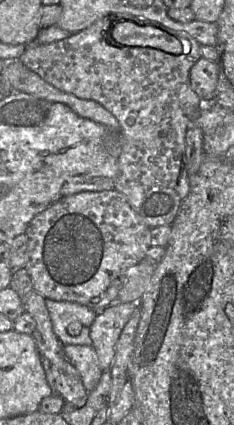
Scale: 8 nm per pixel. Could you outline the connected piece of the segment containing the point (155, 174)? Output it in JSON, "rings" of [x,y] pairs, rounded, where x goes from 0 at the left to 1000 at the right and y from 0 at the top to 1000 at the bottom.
{"rings":[[[440,42],[338,78],[192,106],[115,108],[81,141],[235,207],[316,226],[402,235],[479,266],[509,287],[504,409],[491,445],[517,452],[573,496],[645,536],[731,532],[774,478],[812,449],[803,407],[782,386],[795,313],[859,252],[859,233],[812,198],[812,165],[863,134],[850,104],[791,75],[735,78],[808,92],[812,120],[735,129],[641,111],[509,113],[474,96],[474,73],[509,42]]]}

